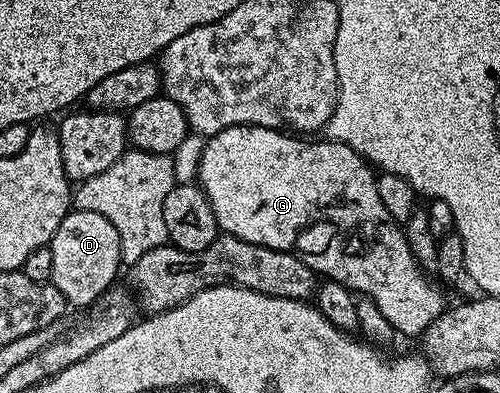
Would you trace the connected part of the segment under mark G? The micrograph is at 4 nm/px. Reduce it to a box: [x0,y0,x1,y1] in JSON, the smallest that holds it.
[197,124,447,337]

